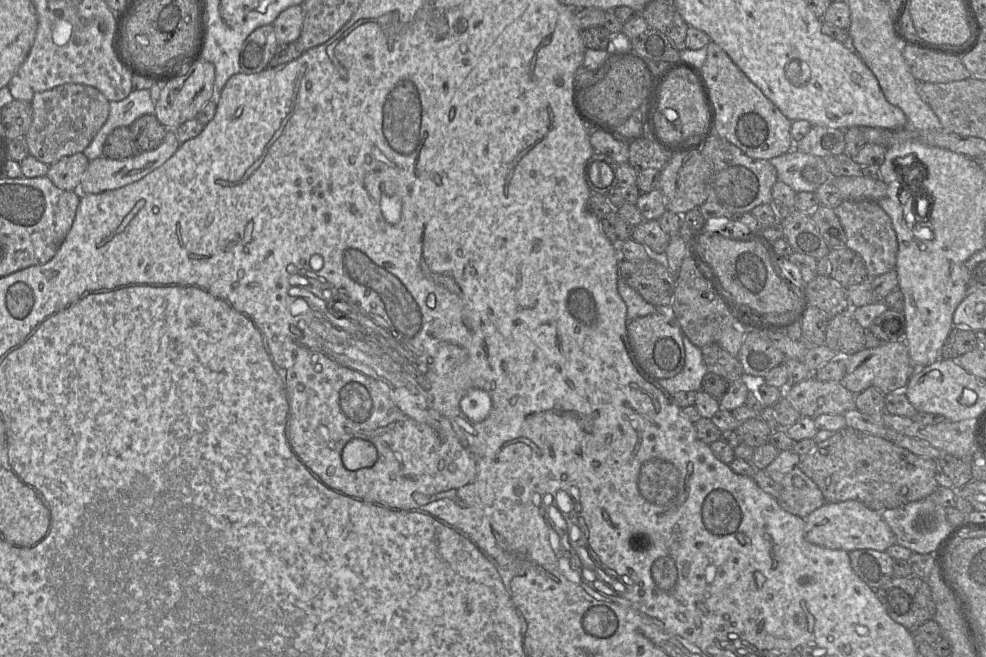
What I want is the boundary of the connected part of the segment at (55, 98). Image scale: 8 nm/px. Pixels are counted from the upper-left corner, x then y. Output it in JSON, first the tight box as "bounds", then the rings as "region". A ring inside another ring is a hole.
{"bounds":[25,83,109,165],"region":[[[69,83],[36,93],[31,101],[32,123],[25,135],[29,154],[51,165],[65,156],[83,152],[108,118],[109,100],[96,88]]]}

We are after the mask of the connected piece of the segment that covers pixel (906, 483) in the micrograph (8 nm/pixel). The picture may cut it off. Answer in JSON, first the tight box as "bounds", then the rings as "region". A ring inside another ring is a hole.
{"bounds":[799,426,939,512],"region":[[[846,426],[802,457],[799,468],[817,485],[826,503],[856,500],[882,512],[932,494],[939,486],[935,479],[936,460],[922,458],[892,441]]]}

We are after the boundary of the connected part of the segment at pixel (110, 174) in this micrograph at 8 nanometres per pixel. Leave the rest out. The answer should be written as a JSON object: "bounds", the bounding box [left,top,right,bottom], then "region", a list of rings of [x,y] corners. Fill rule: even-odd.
{"bounds":[78,129,180,194],"region":[[[167,129],[162,144],[154,150],[146,151],[138,155],[132,155],[124,159],[110,159],[101,156],[92,160],[89,162],[82,177],[78,191],[80,194],[99,194],[133,184],[162,166],[175,154],[179,146],[180,143],[177,139],[175,129]]]}

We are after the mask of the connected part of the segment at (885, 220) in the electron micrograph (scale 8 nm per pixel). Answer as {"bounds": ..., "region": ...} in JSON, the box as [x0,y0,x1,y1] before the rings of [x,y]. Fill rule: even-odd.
{"bounds":[834,200,898,278],"region":[[[844,200],[834,211],[846,235],[845,247],[859,254],[870,278],[895,270],[898,253],[897,234],[889,215],[873,200]]]}

